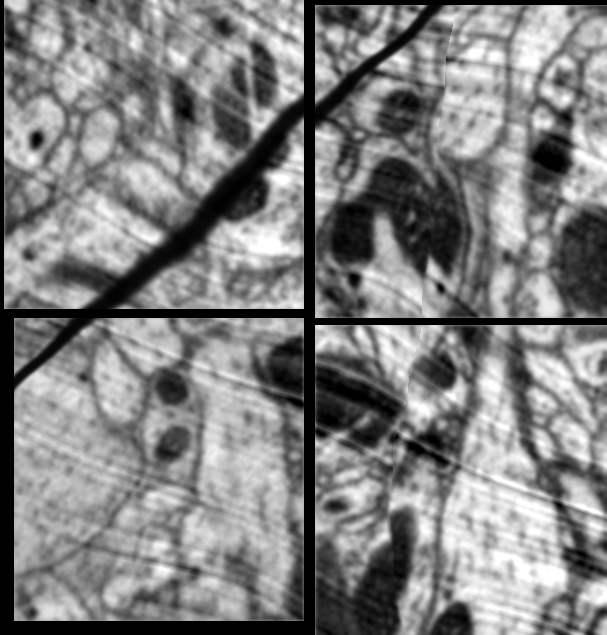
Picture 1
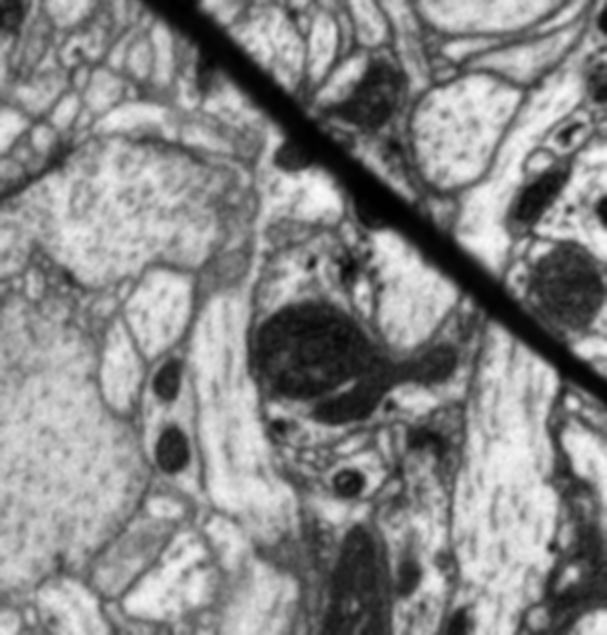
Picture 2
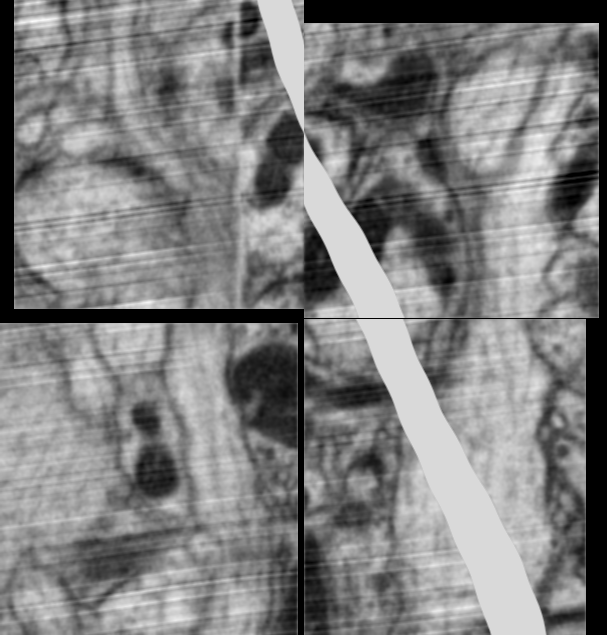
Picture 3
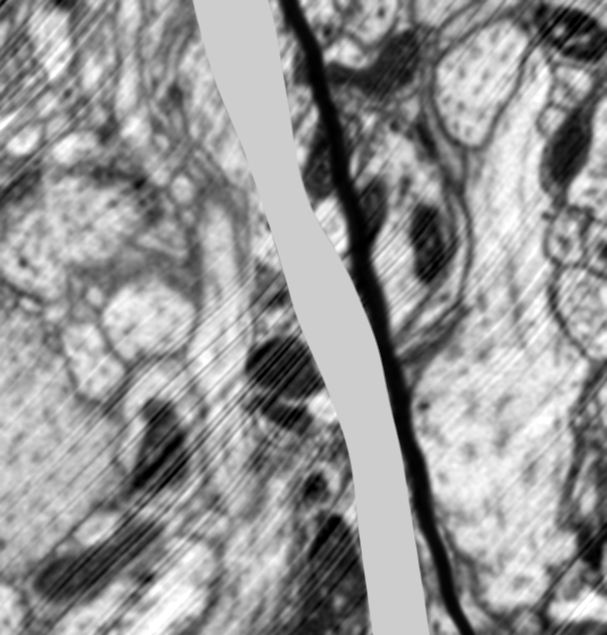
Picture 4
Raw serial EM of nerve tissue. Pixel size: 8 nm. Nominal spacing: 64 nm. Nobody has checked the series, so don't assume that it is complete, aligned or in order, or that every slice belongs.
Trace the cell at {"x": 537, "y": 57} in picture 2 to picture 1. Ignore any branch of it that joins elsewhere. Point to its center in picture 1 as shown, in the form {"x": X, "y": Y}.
{"x": 501, "y": 13}

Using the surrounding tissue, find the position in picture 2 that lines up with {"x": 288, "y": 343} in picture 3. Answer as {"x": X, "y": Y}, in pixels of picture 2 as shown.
{"x": 334, "y": 296}

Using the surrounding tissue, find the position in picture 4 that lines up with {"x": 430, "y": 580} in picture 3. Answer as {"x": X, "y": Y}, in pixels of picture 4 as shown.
{"x": 487, "y": 568}

